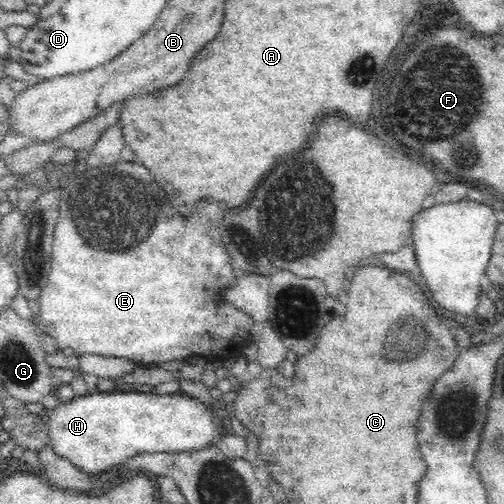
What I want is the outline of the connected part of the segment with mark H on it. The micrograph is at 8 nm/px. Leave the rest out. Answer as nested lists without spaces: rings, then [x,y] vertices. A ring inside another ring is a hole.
[[[121,391],[118,393],[88,393],[87,395],[75,397],[72,401],[65,404],[58,403],[54,410],[48,410],[48,417],[44,420],[44,425],[47,428],[47,435],[49,438],[49,443],[52,445],[53,451],[60,456],[60,458],[65,458],[77,468],[82,474],[97,475],[105,470],[108,470],[111,466],[115,464],[124,462],[124,460],[129,460],[132,456],[137,454],[144,454],[145,452],[182,452],[187,450],[198,450],[201,448],[206,448],[213,445],[216,436],[216,423],[212,419],[212,411],[210,408],[206,407],[200,400],[189,396],[184,392],[177,392],[174,394],[157,394],[155,392],[146,393],[138,391]]]

